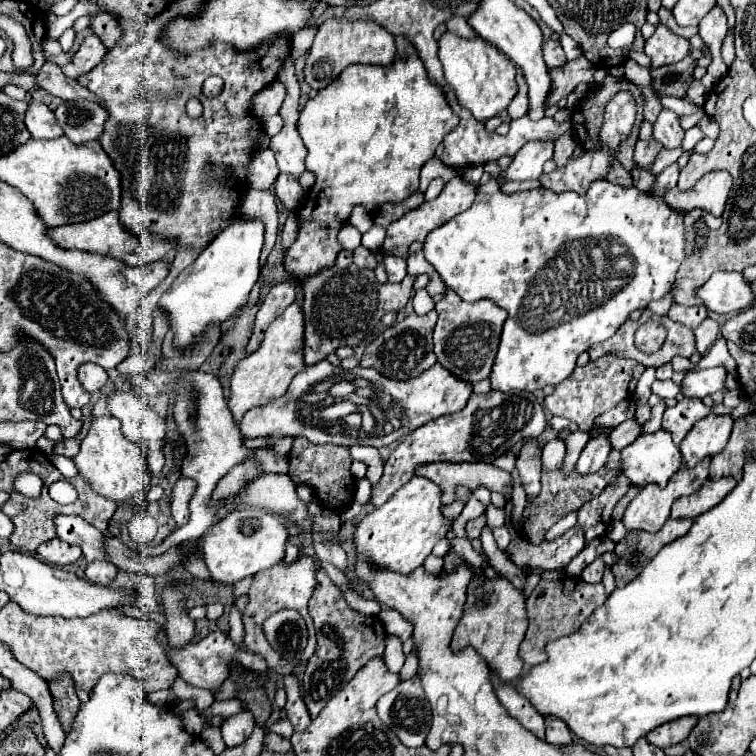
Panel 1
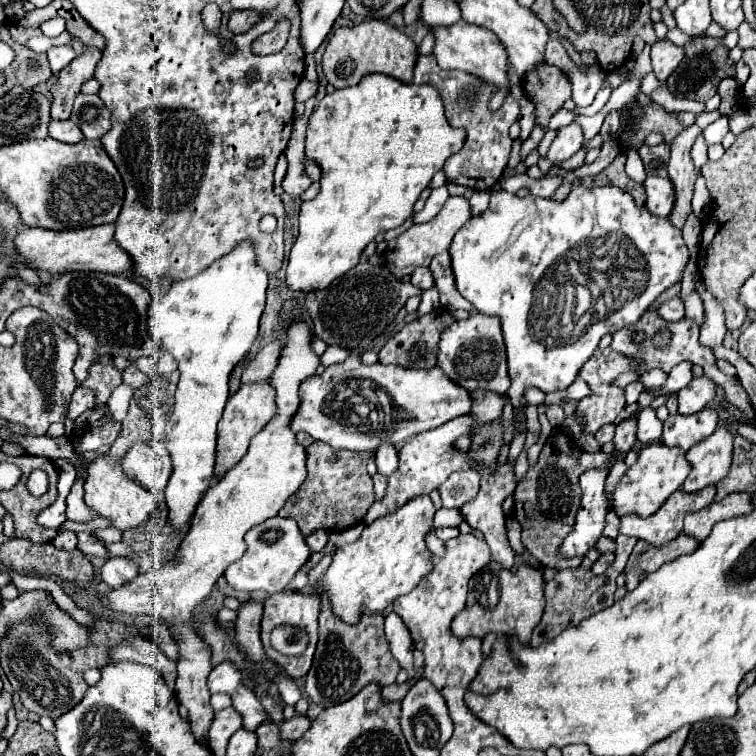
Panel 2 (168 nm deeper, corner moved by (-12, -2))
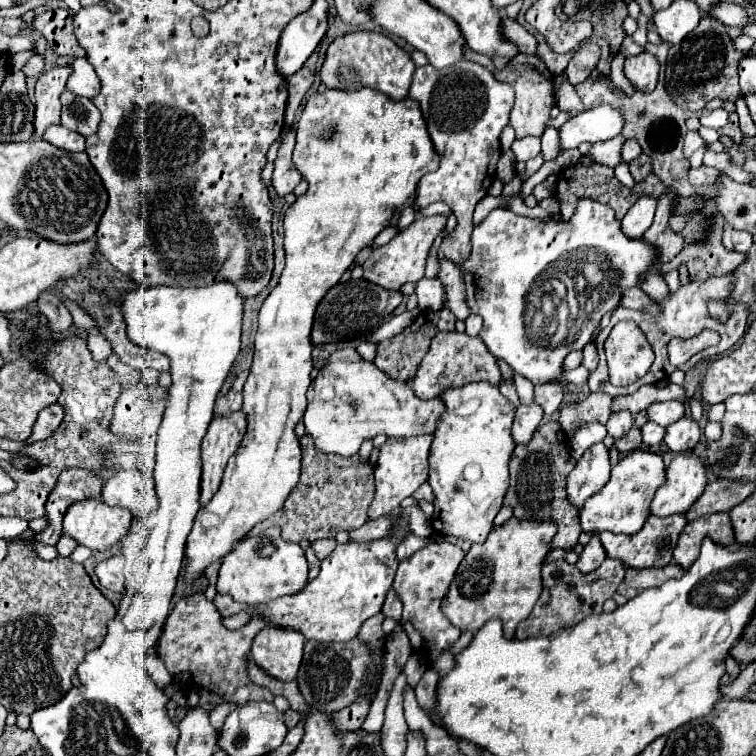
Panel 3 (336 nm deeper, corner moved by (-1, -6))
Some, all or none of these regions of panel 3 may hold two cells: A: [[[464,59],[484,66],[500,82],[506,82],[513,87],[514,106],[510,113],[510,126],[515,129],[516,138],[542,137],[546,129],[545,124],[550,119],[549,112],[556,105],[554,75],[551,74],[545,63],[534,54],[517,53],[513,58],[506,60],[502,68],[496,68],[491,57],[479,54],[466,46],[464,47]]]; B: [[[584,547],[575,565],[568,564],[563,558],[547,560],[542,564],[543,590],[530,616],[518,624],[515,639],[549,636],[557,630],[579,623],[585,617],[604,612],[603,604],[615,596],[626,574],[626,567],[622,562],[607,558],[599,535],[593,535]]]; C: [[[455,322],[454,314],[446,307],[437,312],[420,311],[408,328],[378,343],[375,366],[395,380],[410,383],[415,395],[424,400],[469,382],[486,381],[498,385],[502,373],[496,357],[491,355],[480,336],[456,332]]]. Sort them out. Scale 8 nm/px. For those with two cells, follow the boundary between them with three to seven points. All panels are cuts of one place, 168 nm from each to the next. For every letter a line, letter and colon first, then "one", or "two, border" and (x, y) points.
A: one
B: two, border (607, 558), (587, 574), (583, 574), (573, 566)
C: two, border (454, 331), (441, 330), (432, 338), (428, 350), (418, 363), (410, 382)

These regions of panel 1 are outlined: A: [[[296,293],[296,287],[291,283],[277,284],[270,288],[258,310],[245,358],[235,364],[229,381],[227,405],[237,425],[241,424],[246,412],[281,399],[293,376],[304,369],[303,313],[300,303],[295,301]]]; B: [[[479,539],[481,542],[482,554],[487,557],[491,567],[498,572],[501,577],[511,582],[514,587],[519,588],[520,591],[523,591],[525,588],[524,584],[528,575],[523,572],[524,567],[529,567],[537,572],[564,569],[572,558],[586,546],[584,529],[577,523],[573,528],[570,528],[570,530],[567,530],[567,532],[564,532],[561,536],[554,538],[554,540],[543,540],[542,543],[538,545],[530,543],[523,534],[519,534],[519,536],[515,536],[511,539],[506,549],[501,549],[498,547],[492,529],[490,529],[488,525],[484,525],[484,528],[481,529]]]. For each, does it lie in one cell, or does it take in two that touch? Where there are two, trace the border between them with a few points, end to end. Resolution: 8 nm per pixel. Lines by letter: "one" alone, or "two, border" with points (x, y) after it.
A: two, border (295, 301), (266, 329), (259, 346), (245, 356)
B: two, border (505, 549), (510, 559), (522, 568)

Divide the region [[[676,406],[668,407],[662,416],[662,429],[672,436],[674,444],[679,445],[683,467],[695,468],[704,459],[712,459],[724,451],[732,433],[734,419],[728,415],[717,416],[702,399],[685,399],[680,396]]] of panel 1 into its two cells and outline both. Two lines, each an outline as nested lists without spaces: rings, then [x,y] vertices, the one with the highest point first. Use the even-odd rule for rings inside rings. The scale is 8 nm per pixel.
[[[680,396],[676,406],[668,407],[662,416],[662,429],[672,436],[674,444],[679,445],[699,420],[712,413],[702,399],[685,399]]]
[[[714,413],[696,422],[679,444],[683,467],[695,468],[702,460],[720,455],[730,439],[733,424],[731,416],[717,416]]]

